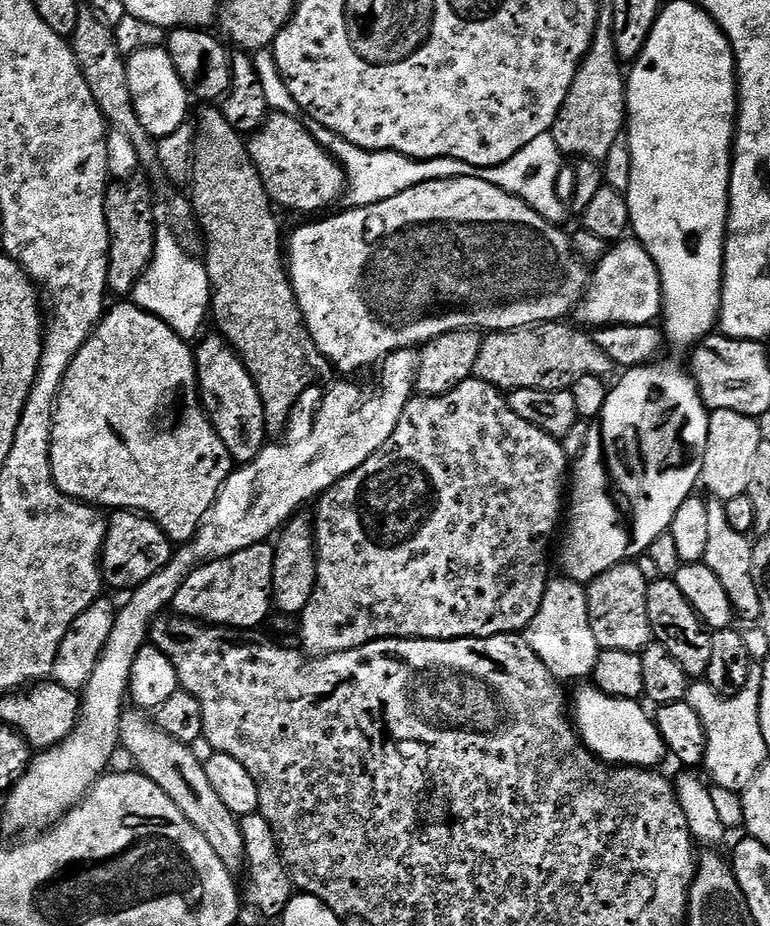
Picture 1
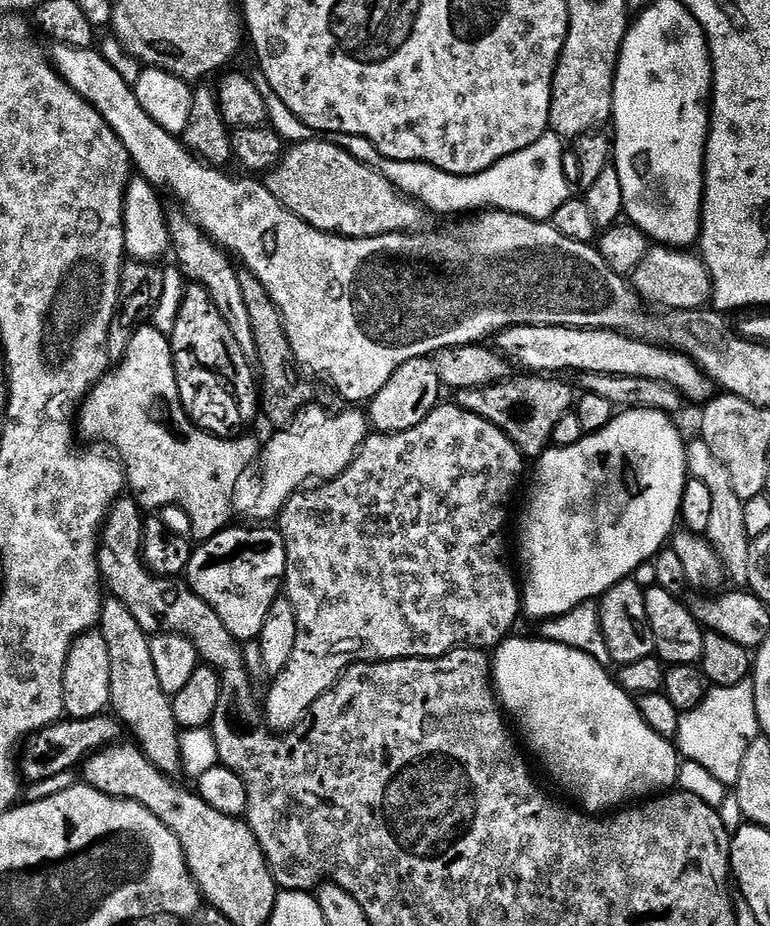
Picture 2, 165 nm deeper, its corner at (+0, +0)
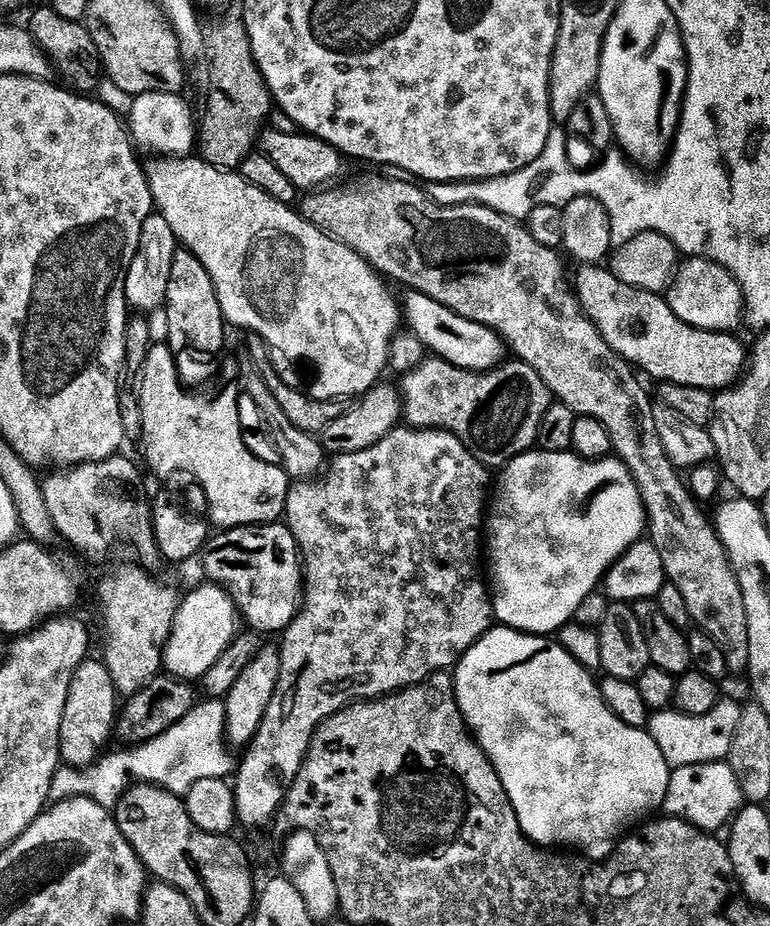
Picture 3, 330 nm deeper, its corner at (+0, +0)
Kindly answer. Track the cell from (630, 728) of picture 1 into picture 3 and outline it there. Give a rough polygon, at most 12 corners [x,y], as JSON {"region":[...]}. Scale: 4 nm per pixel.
{"region":[[493,627],[456,701],[528,839],[605,860],[673,769],[555,639]]}

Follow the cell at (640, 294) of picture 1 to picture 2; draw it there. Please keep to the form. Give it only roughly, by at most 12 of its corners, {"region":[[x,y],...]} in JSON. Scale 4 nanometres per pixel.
{"region":[[649,247],[630,283],[641,301],[695,312],[712,276],[688,250]]}

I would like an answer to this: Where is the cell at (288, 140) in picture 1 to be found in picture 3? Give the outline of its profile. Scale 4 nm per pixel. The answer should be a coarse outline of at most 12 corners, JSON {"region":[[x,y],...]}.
{"region":[[360,176],[302,215],[493,328],[606,426],[691,623],[747,673],[742,586],[561,253]]}

